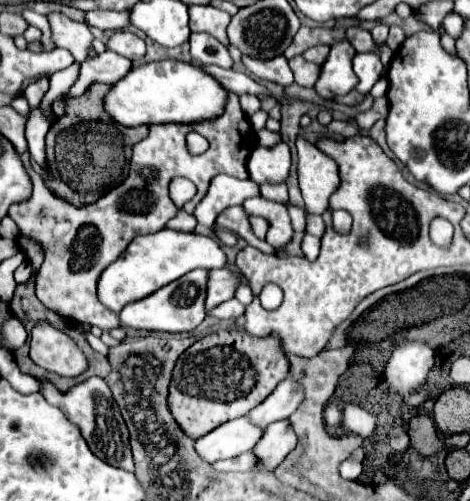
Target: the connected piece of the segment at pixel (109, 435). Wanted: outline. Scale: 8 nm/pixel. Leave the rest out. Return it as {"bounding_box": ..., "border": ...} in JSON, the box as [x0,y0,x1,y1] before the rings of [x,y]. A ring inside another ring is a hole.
{"bounding_box":[41,378,133,472],"border":[[[89,378],[83,384],[71,388],[67,394],[61,394],[55,386],[51,386],[49,382],[43,382],[43,390],[41,394],[45,396],[45,400],[57,408],[61,408],[61,412],[67,416],[69,422],[77,424],[83,438],[87,440],[91,452],[101,458],[103,462],[123,468],[127,472],[133,472],[133,454],[131,454],[131,446],[129,446],[129,432],[125,426],[125,420],[119,412],[119,406],[115,404],[109,386],[105,384],[103,378]]]}

